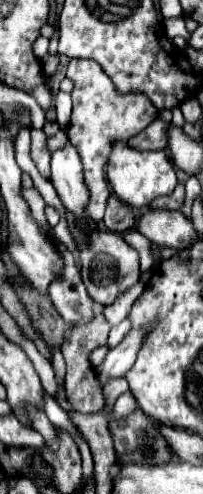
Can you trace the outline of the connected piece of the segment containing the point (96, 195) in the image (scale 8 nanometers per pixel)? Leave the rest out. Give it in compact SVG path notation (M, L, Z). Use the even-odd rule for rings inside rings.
M71 59L67 67L67 77L73 81L73 91L71 91L73 113L71 113L71 125L69 125L69 139L77 147L83 161L83 177L91 197L91 201L87 203L87 215L99 223L105 215L107 199L111 195L103 175L103 167L111 151L111 141L115 139L127 141L139 135L151 121L159 117L159 111L141 93L129 93L121 97L115 91L115 85L111 83L111 79L103 73L101 65L91 59Z

